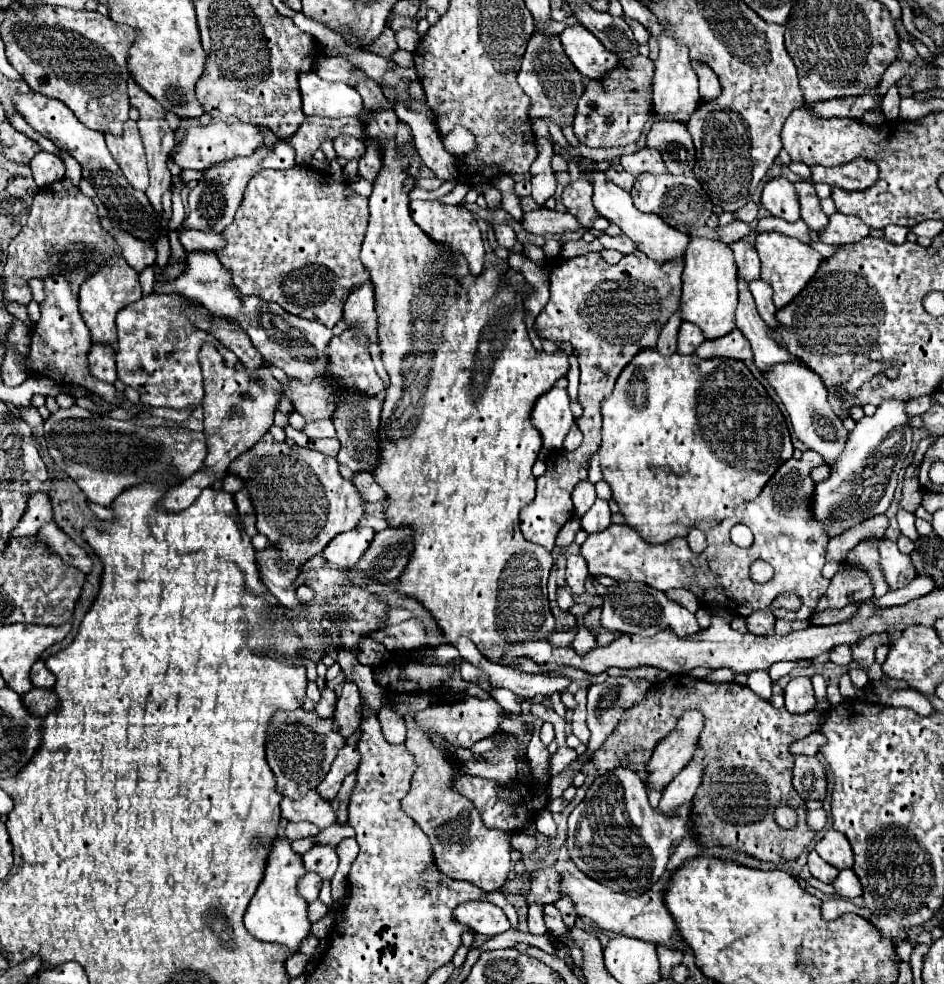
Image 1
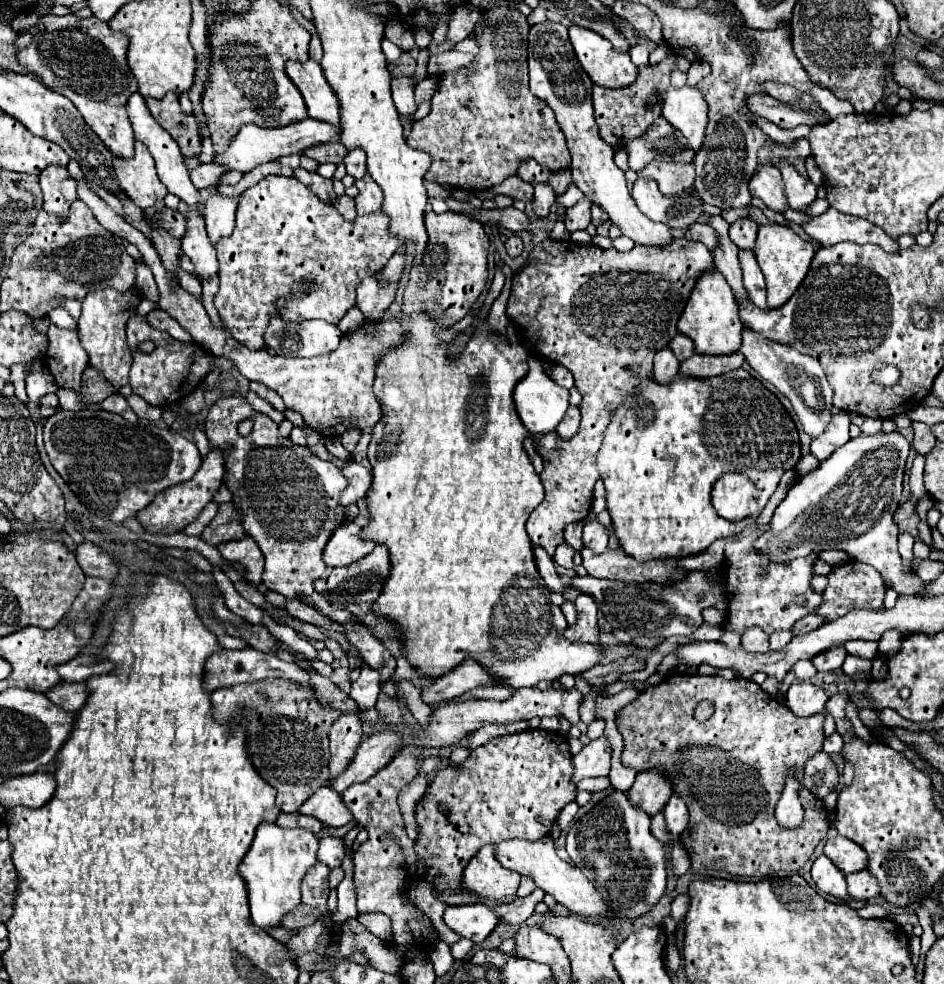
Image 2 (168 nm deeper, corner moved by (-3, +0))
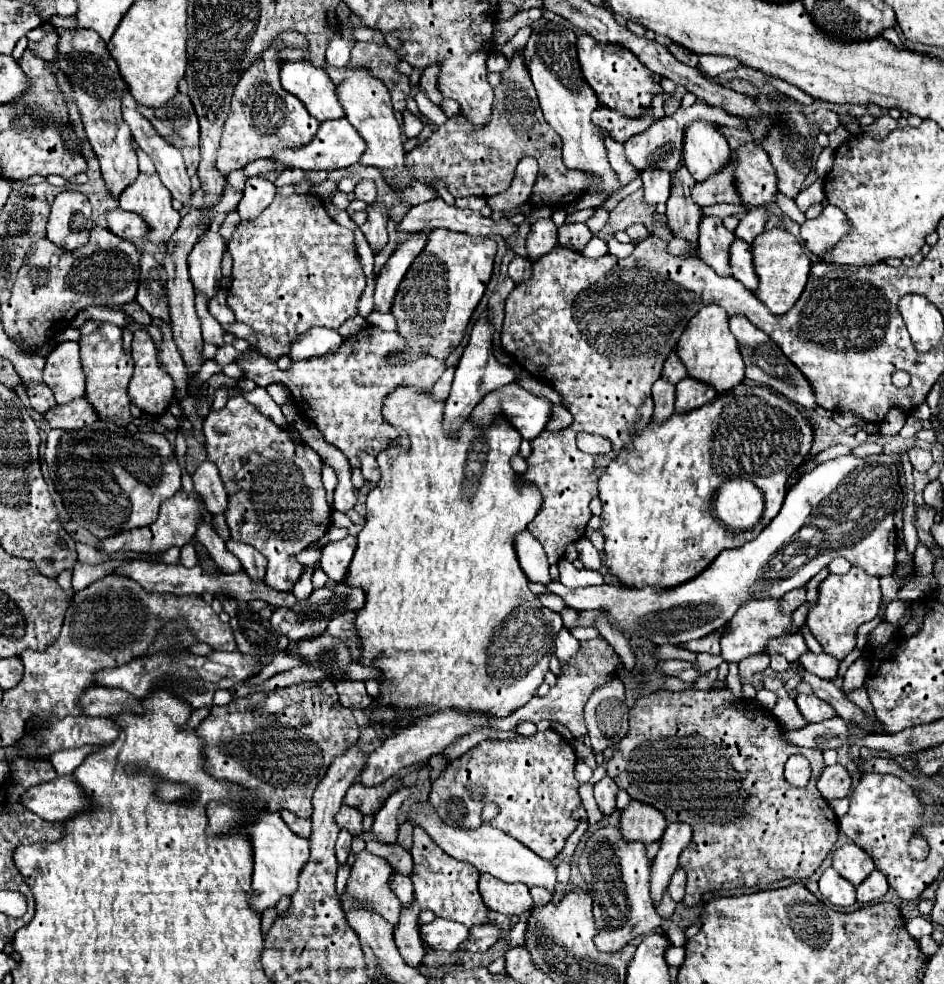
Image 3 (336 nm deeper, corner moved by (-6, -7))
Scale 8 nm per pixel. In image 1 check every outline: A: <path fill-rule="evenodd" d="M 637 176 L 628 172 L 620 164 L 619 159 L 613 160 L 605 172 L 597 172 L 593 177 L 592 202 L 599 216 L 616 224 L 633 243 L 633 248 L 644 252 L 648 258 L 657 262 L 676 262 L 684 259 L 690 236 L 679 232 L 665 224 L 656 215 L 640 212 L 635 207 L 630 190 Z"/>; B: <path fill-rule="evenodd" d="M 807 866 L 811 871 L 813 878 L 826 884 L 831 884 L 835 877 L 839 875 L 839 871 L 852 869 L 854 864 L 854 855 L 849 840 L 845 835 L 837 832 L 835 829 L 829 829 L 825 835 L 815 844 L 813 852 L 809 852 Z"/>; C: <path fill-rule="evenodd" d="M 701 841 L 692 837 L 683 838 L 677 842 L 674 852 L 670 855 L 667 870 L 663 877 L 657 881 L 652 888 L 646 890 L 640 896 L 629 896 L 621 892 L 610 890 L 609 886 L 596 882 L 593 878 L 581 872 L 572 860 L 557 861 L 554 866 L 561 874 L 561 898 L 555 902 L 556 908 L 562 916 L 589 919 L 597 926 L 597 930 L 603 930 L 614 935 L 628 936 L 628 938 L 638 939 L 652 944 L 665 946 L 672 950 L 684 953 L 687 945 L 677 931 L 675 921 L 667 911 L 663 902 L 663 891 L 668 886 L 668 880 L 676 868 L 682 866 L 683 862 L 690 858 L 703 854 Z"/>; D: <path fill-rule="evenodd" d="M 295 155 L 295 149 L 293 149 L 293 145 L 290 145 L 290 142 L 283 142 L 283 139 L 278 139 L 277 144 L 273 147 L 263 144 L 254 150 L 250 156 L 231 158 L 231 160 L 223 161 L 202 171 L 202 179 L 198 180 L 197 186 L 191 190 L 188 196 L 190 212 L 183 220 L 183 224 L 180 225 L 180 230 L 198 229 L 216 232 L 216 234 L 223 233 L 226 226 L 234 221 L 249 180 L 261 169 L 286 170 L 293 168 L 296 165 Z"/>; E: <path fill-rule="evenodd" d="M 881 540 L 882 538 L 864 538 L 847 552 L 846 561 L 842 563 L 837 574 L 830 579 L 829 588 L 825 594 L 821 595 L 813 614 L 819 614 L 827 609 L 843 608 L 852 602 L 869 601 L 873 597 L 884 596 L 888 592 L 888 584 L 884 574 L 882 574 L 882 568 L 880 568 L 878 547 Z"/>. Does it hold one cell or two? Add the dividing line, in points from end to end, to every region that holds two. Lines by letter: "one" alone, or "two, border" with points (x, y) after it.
A: two, border (603, 172), (621, 188), (629, 191)
B: two, border (814, 851), (826, 861), (838, 871)
C: two, border (561, 895), (566, 895), (574, 903), (574, 909), (578, 917)
D: one
E: two, border (845, 562), (858, 567), (867, 575), (872, 584), (874, 596)

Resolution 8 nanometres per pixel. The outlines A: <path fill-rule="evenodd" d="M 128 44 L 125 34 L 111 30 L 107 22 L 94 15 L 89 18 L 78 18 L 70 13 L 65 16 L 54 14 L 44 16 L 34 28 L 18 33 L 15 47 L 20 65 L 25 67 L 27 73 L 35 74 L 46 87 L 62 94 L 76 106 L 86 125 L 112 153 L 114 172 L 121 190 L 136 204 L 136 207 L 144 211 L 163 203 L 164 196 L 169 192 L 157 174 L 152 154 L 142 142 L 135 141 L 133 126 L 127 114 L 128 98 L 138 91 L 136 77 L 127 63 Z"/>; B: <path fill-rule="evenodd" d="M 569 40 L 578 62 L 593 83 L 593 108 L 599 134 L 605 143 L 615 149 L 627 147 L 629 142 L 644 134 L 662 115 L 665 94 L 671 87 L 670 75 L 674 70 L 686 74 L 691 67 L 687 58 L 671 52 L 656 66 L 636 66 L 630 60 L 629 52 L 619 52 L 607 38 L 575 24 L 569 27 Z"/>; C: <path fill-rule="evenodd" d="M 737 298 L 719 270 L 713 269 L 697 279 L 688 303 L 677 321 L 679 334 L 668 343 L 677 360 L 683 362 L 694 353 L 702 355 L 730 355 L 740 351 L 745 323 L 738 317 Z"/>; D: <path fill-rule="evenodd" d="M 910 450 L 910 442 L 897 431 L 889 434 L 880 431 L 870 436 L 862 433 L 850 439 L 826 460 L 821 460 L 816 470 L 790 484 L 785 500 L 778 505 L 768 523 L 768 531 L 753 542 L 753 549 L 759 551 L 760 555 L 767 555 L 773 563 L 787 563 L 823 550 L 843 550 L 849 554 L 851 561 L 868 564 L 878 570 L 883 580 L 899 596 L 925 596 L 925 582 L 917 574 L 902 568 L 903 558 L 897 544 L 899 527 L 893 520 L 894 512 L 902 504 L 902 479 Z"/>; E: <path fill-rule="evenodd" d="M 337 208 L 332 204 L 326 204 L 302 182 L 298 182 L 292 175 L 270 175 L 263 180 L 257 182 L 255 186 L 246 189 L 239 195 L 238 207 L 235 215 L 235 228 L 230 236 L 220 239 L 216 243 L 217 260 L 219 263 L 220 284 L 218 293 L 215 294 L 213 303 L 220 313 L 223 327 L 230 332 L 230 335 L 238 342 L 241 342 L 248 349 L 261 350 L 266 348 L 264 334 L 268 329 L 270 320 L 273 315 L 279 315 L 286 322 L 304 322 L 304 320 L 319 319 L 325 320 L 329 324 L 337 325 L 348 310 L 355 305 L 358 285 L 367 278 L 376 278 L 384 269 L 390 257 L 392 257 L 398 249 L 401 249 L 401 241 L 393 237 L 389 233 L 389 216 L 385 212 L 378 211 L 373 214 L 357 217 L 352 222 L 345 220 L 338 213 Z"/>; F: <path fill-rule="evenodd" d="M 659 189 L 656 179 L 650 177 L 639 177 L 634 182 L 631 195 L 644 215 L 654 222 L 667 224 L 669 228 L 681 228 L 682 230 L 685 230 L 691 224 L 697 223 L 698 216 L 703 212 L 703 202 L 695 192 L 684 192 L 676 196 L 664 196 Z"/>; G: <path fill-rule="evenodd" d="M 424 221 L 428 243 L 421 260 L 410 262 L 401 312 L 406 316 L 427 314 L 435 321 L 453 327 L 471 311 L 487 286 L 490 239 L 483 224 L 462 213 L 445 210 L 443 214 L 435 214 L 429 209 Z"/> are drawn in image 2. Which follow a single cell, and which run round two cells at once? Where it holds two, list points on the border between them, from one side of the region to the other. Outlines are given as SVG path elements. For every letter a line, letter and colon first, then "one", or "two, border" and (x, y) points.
A: two, border (135, 141), (134, 153), (131, 157), (113, 157)
B: two, border (639, 67), (635, 79), (628, 85), (614, 88), (593, 85)
C: two, border (679, 333), (683, 333), (691, 341), (695, 352)
D: one
E: one
F: one
G: one

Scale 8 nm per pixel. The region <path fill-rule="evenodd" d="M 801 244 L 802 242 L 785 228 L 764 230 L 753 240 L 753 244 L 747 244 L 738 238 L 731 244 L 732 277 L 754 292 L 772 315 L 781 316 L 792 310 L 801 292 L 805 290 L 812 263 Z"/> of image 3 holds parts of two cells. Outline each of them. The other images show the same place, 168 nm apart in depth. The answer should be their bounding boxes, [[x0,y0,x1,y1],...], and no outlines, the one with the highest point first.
[[751,228,812,316],[730,238,759,291]]

